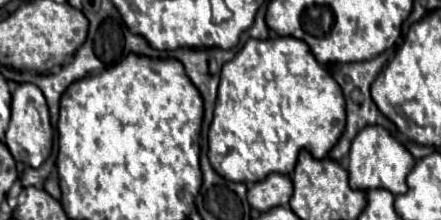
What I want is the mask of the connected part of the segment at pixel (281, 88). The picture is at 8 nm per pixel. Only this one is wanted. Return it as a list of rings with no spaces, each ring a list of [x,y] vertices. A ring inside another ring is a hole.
[[[289,36],[275,38],[275,40],[255,40],[255,38],[251,38],[235,54],[235,58],[225,62],[223,68],[221,68],[221,82],[219,82],[219,94],[217,94],[217,104],[215,104],[215,116],[213,116],[213,122],[211,122],[211,128],[209,128],[209,162],[219,176],[223,176],[225,180],[231,180],[231,182],[245,182],[245,184],[259,182],[259,180],[265,180],[273,172],[289,176],[295,168],[299,150],[307,150],[315,160],[323,160],[331,152],[331,148],[337,144],[343,130],[345,130],[345,98],[343,98],[343,92],[341,92],[341,86],[337,86],[333,76],[325,68],[319,66],[319,62],[309,52],[309,46],[305,46],[305,42],[301,42],[297,38],[289,38]]]

